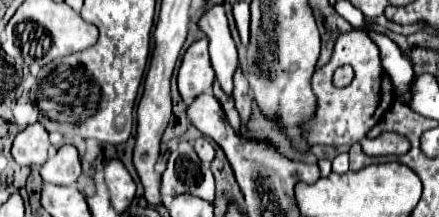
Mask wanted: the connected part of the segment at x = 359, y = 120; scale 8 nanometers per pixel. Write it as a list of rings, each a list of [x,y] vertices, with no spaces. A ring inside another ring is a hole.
[[[360,30],[344,32],[342,36],[338,36],[330,62],[326,66],[318,68],[312,76],[312,92],[316,94],[316,114],[312,120],[302,124],[302,132],[310,146],[314,146],[314,144],[352,146],[354,142],[362,142],[366,138],[366,132],[378,124],[378,116],[382,120],[384,110],[388,110],[390,104],[394,102],[394,84],[392,84],[388,72],[382,68],[378,48],[366,36],[366,32],[360,32]],[[344,64],[350,64],[354,68],[356,76],[350,86],[336,88],[332,84],[332,74],[338,66],[344,66]],[[384,92],[388,92],[386,106],[382,106]],[[378,106],[380,106],[380,114],[378,114]]]

